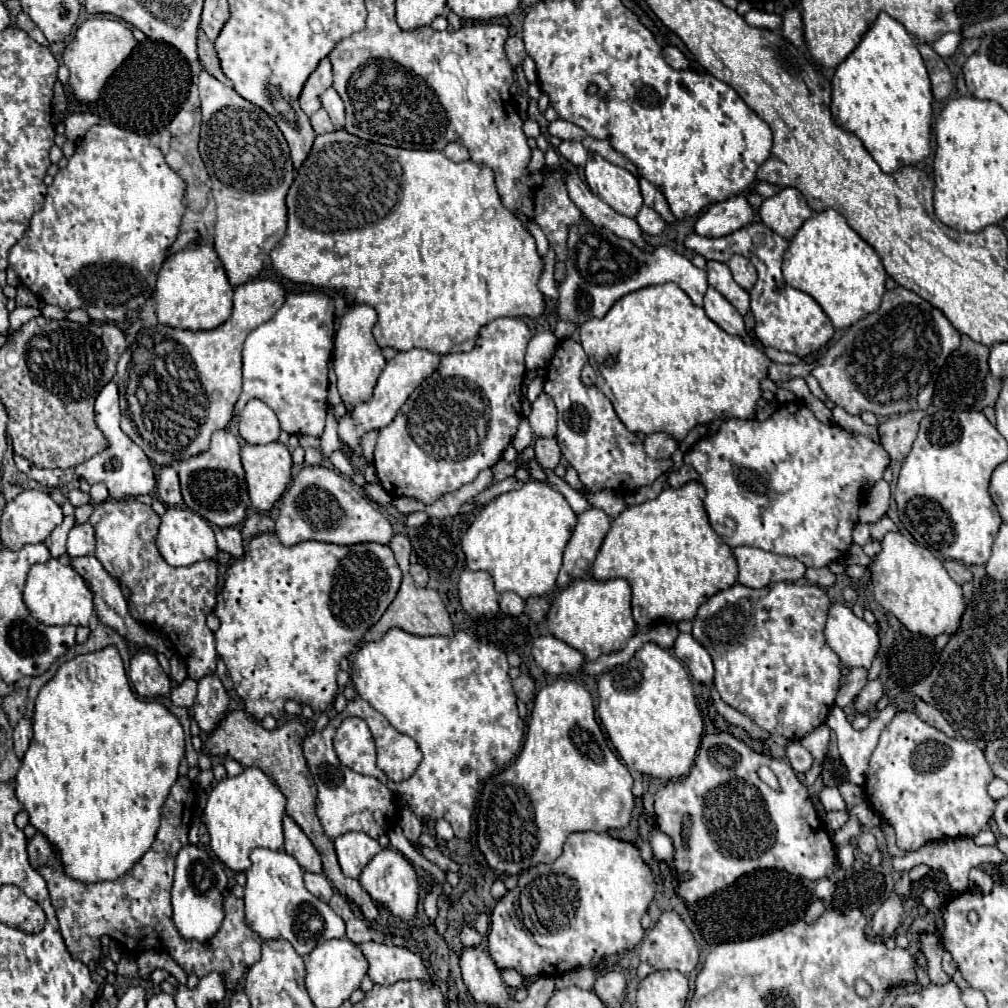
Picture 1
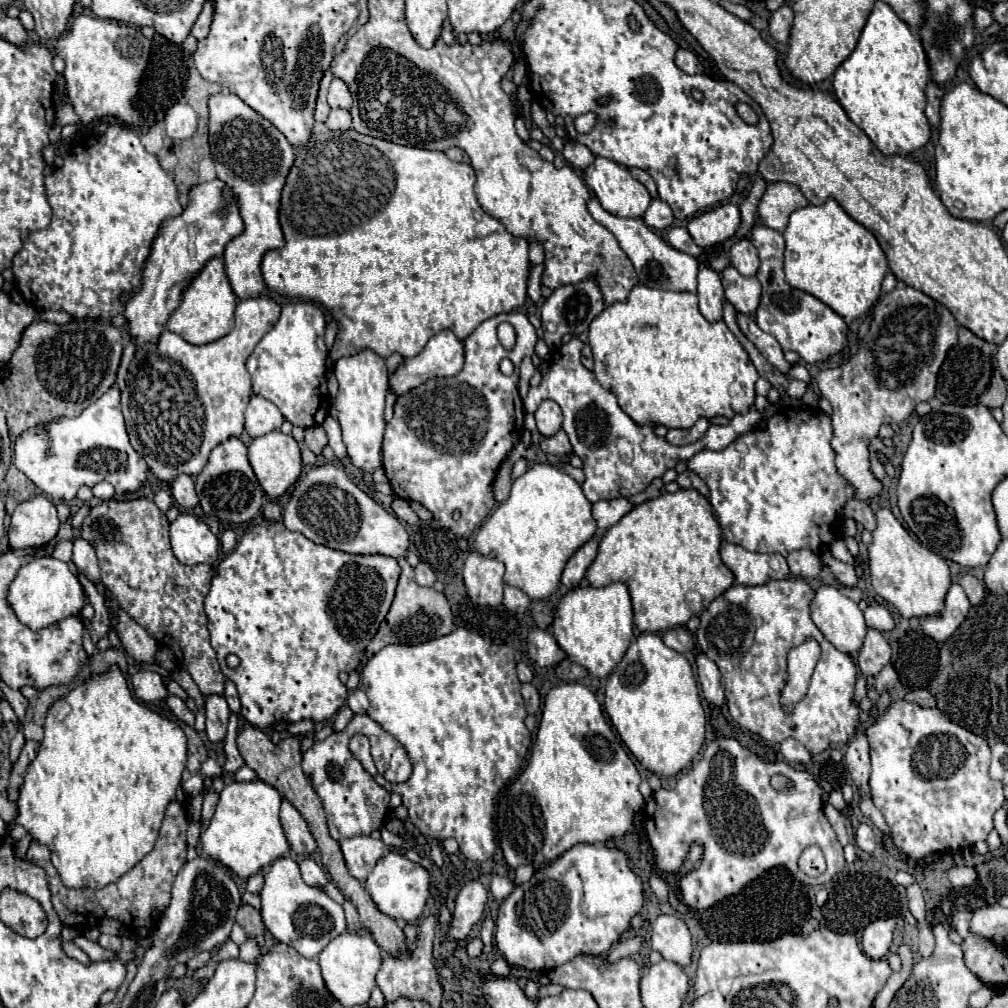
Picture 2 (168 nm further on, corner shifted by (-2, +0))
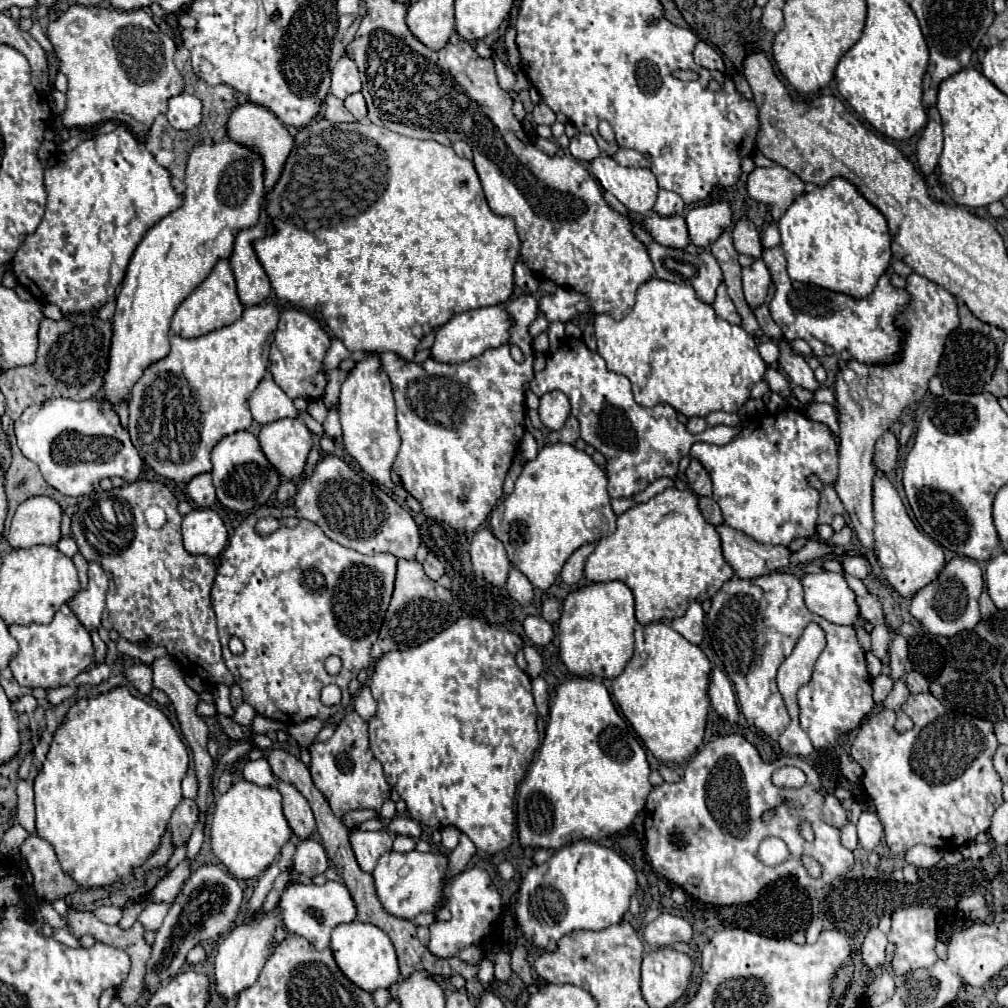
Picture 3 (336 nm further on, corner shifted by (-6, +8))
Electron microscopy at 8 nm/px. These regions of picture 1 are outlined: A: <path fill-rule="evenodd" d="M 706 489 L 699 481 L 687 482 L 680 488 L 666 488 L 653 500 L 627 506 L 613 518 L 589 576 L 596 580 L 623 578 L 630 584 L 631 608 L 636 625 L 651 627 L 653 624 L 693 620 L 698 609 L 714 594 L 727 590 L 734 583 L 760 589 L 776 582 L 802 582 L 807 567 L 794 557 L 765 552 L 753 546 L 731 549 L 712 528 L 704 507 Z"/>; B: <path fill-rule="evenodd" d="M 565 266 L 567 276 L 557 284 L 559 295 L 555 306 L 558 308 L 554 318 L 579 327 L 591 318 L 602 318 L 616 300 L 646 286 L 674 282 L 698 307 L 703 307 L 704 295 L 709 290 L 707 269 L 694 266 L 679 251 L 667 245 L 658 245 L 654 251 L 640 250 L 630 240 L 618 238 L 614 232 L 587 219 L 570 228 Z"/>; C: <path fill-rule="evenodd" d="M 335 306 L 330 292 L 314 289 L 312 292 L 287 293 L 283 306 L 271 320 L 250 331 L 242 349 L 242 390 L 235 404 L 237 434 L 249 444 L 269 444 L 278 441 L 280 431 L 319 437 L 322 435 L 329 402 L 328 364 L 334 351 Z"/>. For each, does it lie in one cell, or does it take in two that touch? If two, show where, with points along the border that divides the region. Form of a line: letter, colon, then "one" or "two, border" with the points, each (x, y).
A: two, border (732, 549), (731, 555), (735, 559), (737, 566), (737, 582)
B: one
C: two, border (237, 416), (241, 409), (255, 397), (261, 399), (272, 410), (277, 417), (281, 429)

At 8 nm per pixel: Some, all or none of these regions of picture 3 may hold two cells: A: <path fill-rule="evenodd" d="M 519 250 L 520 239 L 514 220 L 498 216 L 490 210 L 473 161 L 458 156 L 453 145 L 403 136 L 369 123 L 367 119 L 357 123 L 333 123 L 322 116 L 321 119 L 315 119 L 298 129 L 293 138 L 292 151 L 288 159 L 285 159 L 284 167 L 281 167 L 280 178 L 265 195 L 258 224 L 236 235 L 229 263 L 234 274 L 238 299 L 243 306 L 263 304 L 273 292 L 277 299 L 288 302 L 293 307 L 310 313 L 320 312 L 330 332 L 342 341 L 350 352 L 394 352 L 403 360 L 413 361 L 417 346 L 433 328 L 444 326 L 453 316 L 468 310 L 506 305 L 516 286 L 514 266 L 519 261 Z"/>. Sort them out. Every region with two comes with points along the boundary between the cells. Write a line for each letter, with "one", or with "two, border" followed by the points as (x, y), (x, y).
A: two, border (264, 208), (270, 230), (263, 236), (256, 238), (251, 243), (251, 246), (273, 291)

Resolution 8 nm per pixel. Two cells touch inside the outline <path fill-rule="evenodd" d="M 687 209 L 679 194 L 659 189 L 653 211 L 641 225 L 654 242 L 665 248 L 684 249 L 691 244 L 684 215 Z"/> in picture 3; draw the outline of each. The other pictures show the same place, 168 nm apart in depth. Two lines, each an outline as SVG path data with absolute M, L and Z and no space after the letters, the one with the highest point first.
M659 189L657 200L655 202L653 213L660 216L674 216L675 214L683 215L688 207L683 198L676 192Z
M651 212L641 225L654 242L665 248L684 249L691 244L684 214L664 217Z

